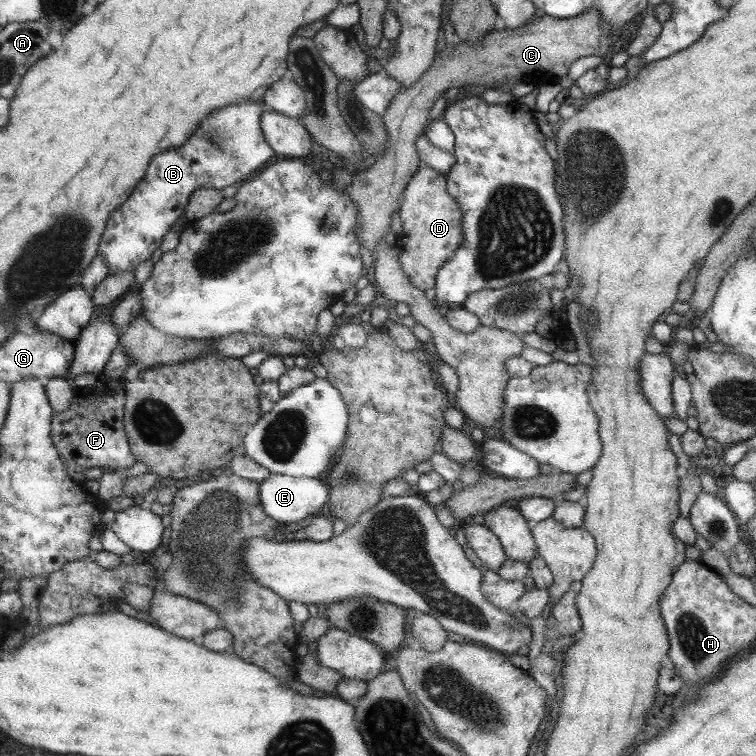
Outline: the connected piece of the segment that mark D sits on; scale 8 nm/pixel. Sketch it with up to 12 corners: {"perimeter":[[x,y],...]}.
{"perimeter":[[416,170],[394,242],[410,286],[433,288],[463,240],[444,173]]}

